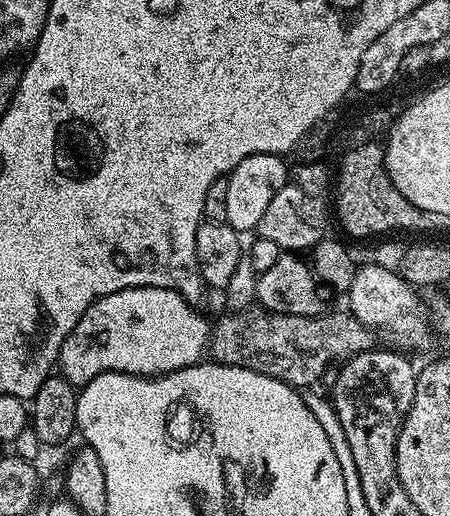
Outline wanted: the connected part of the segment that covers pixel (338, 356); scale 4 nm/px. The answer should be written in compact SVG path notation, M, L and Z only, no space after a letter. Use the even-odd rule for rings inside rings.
M252 306L243 312L227 315L212 325L210 357L214 363L253 370L277 378L292 388L310 389L319 384L327 368L376 347L376 333L350 311L342 311L331 310L322 316L294 316Z

